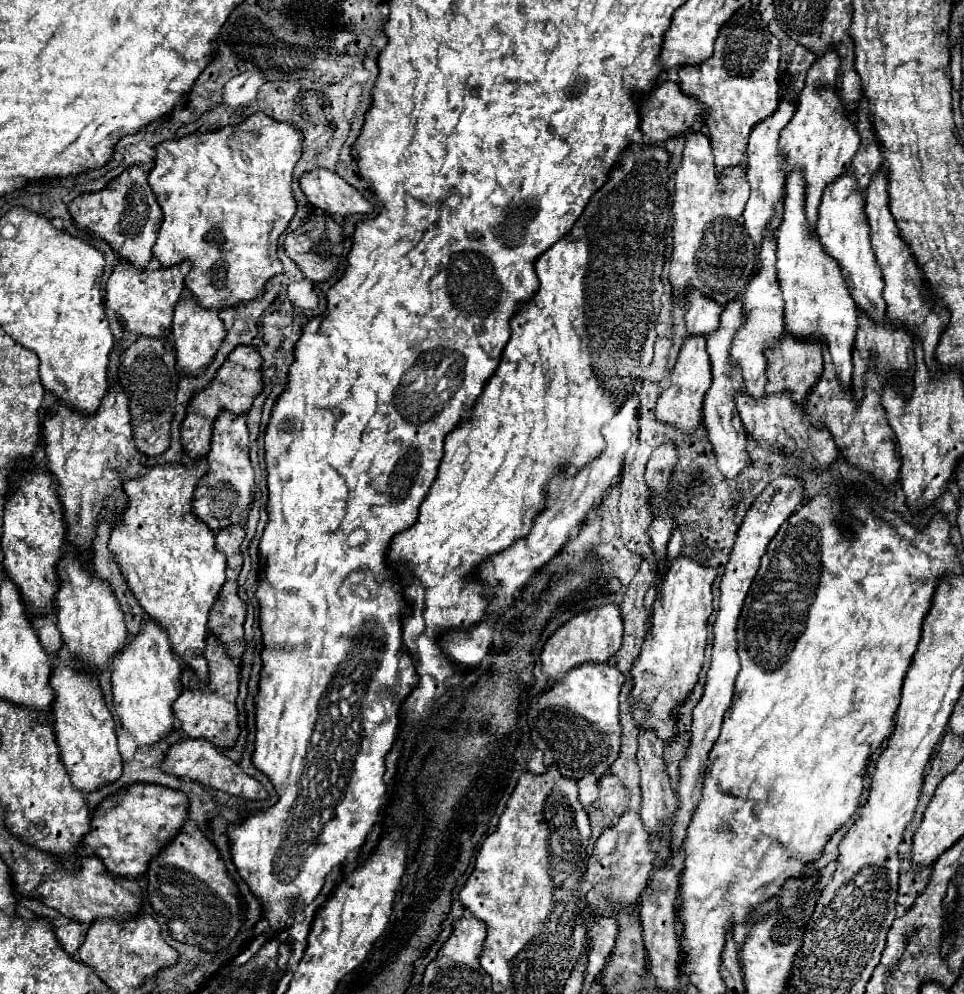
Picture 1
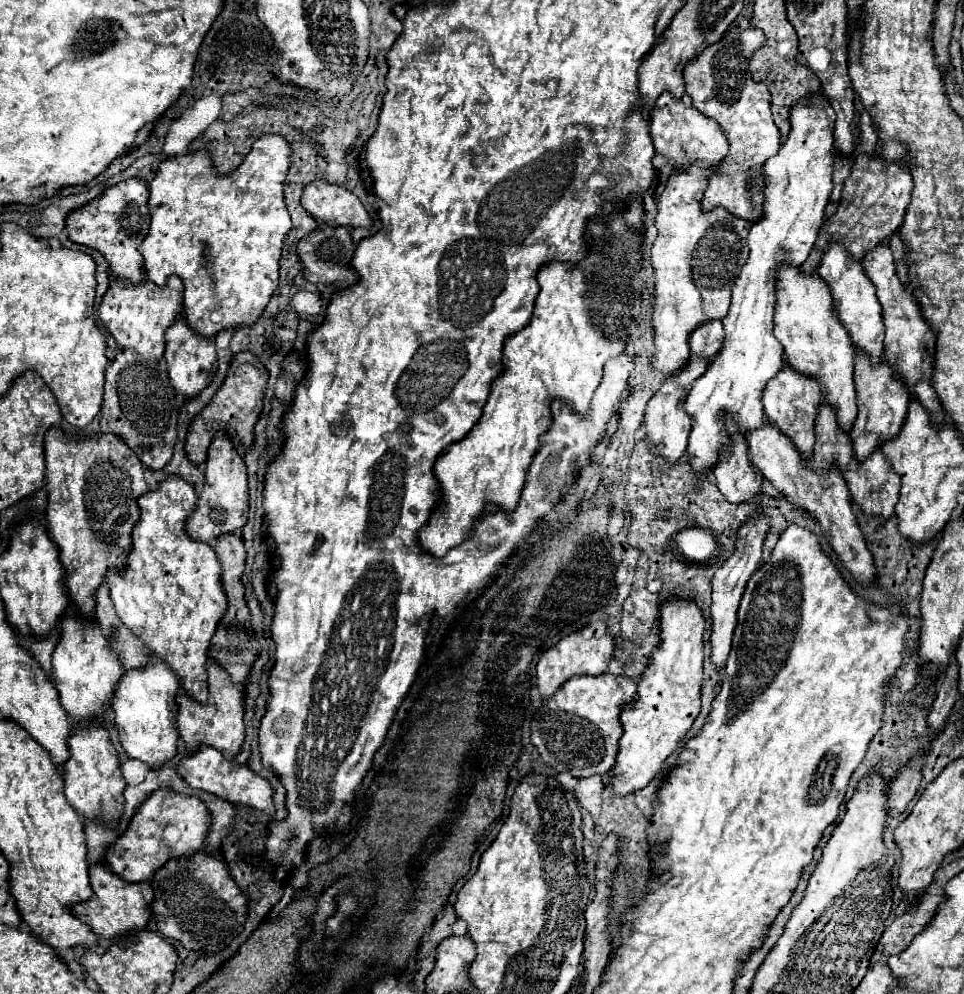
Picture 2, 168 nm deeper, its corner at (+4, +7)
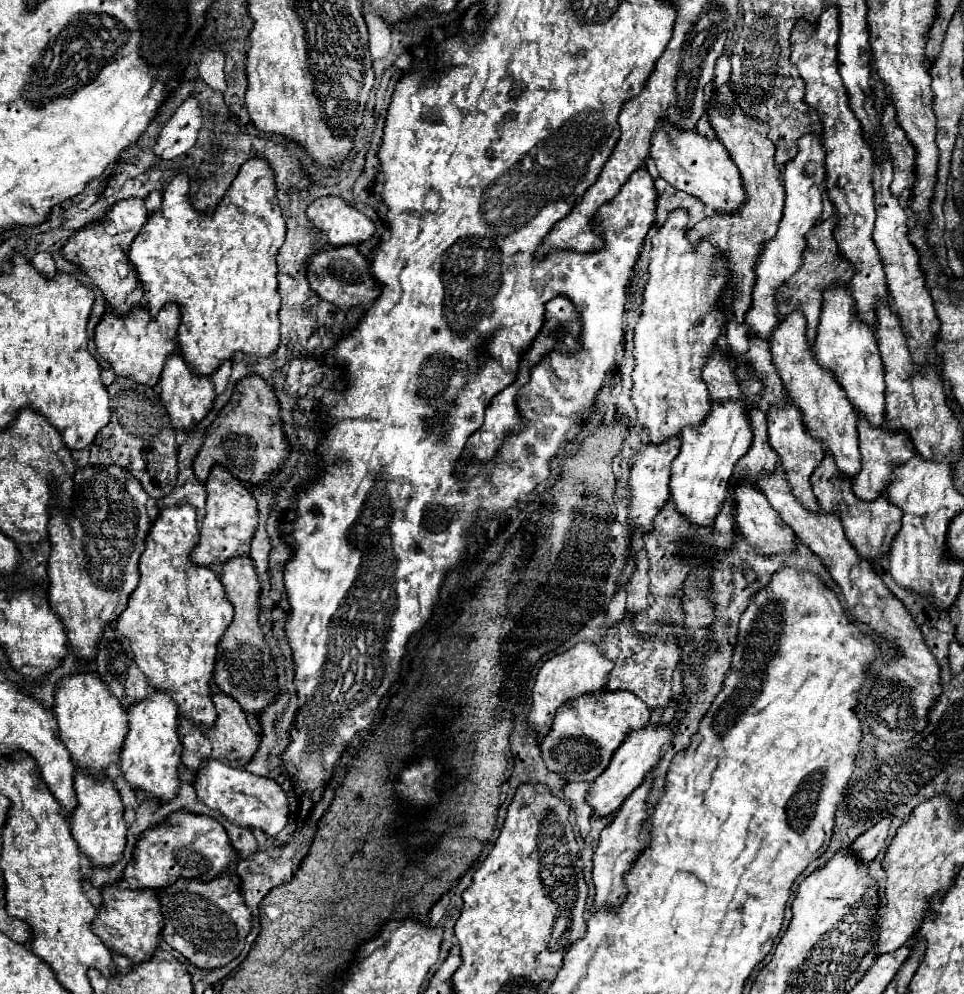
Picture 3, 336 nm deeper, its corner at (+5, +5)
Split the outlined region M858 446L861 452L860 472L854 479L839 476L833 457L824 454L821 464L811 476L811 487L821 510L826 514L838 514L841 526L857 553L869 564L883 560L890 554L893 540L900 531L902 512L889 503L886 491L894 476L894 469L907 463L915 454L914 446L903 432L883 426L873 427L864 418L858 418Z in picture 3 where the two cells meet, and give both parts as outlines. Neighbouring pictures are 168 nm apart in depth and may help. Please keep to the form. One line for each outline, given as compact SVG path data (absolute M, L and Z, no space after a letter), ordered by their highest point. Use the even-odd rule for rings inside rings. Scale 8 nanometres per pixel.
M859 417L857 431L862 466L859 474L852 479L852 491L861 502L870 502L879 496L886 496L888 484L893 480L894 469L907 463L912 454L915 454L915 449L905 433L892 431L885 423L883 426L873 427L867 420Z
M826 453L810 480L813 495L815 495L821 510L826 514L839 515L841 526L849 543L855 547L863 560L874 565L890 554L893 540L900 531L902 512L895 505L889 503L887 496L879 496L879 498L870 502L861 502L853 494L852 480L842 479L839 476L833 457Z

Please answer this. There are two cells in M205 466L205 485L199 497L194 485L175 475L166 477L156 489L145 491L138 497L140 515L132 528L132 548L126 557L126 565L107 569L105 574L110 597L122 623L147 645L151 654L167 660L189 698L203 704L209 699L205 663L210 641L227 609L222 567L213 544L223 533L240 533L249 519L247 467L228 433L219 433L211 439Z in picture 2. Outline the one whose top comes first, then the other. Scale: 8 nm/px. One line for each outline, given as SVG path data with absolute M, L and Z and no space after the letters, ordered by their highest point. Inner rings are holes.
M219 433L211 439L205 461L205 485L196 502L196 508L185 521L185 532L195 541L213 546L223 533L241 532L249 519L249 487L247 467L228 433Z
M175 475L166 477L156 489L140 495L137 499L139 520L132 528L132 548L126 557L126 565L107 569L105 581L122 623L147 645L151 654L168 661L189 698L205 704L209 699L205 663L216 626L226 613L227 597L222 588L222 567L213 546L195 541L185 532L185 521L196 508L197 500L194 485Z

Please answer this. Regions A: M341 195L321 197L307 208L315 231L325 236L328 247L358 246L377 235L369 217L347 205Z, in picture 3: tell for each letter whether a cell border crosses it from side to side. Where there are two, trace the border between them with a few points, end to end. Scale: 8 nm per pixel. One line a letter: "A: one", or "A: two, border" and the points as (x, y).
A: one

